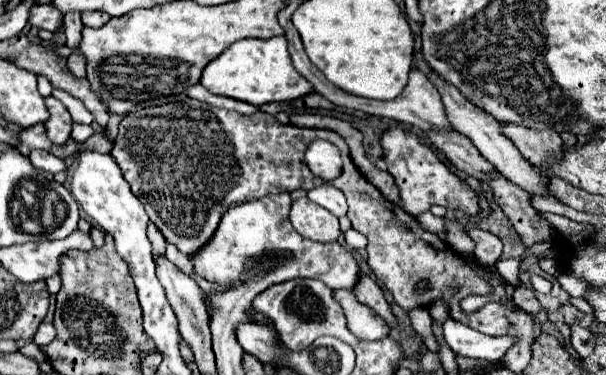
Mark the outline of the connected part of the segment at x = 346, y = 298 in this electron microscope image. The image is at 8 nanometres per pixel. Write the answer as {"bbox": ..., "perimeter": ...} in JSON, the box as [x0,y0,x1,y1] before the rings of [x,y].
{"bbox":[335,289,389,339],"perimeter":[[[339,289],[335,291],[335,299],[341,303],[345,315],[347,315],[347,327],[351,333],[355,333],[359,339],[383,339],[389,335],[389,325],[375,315],[367,305],[359,303],[353,291]]]}

